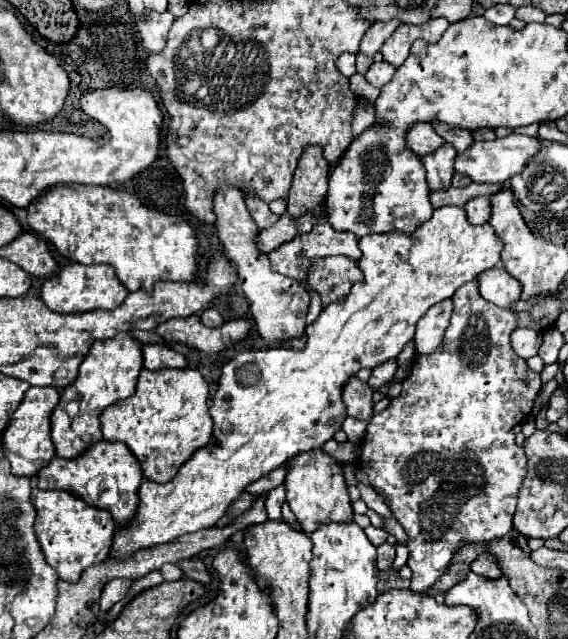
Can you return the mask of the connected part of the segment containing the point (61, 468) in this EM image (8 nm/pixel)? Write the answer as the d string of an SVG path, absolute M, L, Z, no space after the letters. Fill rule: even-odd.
M101 440L101 442L93 444L93 446L89 446L89 450L85 450L85 452L83 452L81 456L77 456L77 458L67 460L67 458L55 456L45 468L41 468L41 472L37 474L37 480L39 480L37 486L43 488L43 490L47 490L49 484L53 484L53 488L71 492L71 494L83 498L83 500L85 500L87 504L91 504L91 506L109 510L109 512L113 514L113 520L115 520L117 524L127 524L127 522L133 518L135 510L137 510L137 486L139 486L141 480L143 480L143 472L141 472L141 466L137 464L137 458L125 448L125 444L117 444L117 442L109 444L109 442ZM97 476L113 476L113 478L117 480L117 488L119 488L119 502L117 502L117 504L107 506L107 504L101 504L101 500L95 502L91 496L87 496L85 486L87 486L87 482L89 482L91 478L97 478Z

